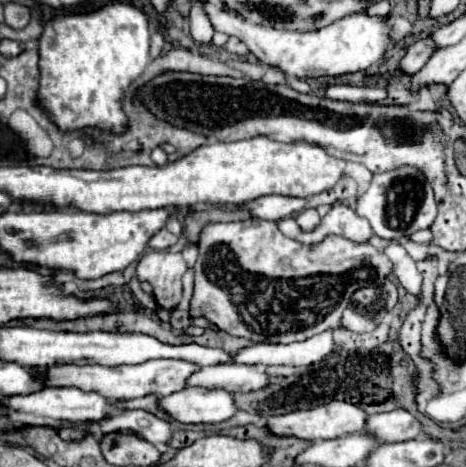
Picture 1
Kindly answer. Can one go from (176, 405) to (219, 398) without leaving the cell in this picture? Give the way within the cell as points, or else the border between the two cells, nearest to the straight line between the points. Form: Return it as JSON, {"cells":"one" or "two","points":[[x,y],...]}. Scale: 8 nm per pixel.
{"cells":"one","points":[[197,402]]}

